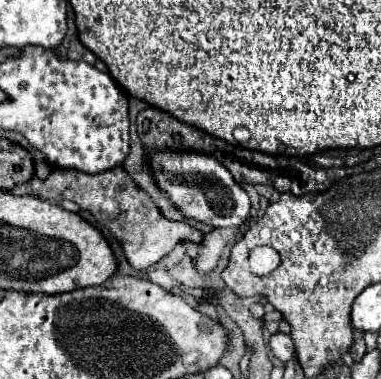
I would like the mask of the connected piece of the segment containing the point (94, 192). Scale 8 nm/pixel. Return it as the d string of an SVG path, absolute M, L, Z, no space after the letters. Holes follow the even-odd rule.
M117 166L115 170L105 170L103 174L53 168L51 174L44 180L35 178L35 196L53 204L59 204L61 200L73 200L83 210L89 210L95 216L95 220L105 228L109 228L109 232L121 242L129 264L137 270L147 270L149 266L159 262L181 240L195 244L203 240L203 234L191 228L189 224L165 220L159 208L153 204L153 200L133 182L133 178L125 172L123 166ZM109 200L111 204L107 204ZM109 206L117 206L117 208L111 210Z

